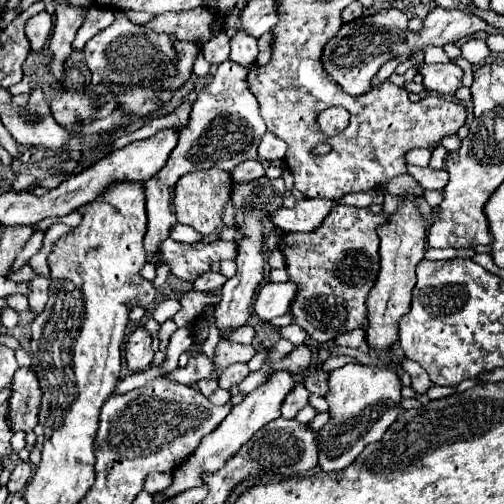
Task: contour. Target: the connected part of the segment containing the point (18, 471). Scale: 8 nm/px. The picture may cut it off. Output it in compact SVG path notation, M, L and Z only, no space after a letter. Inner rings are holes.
M22 460L16 462L16 468L12 470L12 476L10 476L10 482L8 482L10 494L16 494L26 486L26 482L30 478L30 472L32 472L32 466L28 462L22 462Z

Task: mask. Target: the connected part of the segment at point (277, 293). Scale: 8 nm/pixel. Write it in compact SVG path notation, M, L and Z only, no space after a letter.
M278 282L278 284L264 284L252 304L254 314L260 320L272 320L276 316L282 316L288 312L288 306L292 304L292 298L296 298L296 284L294 282Z

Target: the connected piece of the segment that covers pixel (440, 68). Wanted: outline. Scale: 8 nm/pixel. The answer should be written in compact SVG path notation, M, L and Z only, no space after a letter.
M424 64L418 68L422 74L423 85L427 90L436 90L442 94L452 94L462 86L462 68L456 64Z

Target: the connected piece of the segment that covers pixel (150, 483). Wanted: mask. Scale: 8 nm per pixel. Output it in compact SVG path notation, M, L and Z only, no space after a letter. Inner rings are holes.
M148 474L144 480L144 490L150 494L164 492L172 484L172 474Z

